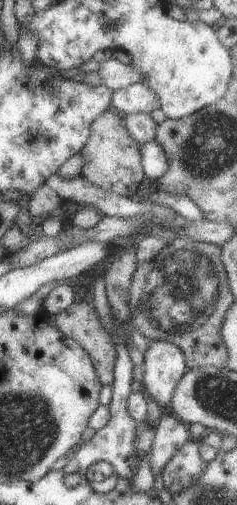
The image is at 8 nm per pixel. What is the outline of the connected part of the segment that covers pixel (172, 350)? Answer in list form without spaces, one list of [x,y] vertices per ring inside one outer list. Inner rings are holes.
[[[166,340],[150,341],[143,355],[141,385],[146,396],[164,410],[172,398],[176,382],[188,369],[185,355],[178,346]]]

